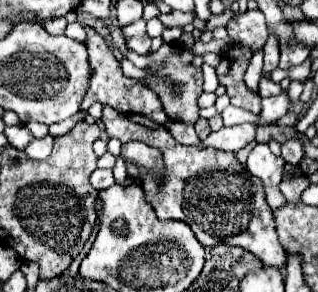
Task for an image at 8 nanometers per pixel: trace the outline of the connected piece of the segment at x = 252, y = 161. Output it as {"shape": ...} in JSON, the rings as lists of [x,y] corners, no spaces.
{"shape":[[[256,144],[246,160],[246,168],[250,170],[250,174],[258,176],[264,182],[266,200],[268,200],[272,210],[286,202],[278,190],[278,184],[284,176],[284,164],[286,162],[282,158],[278,158],[270,152],[268,144]]]}

